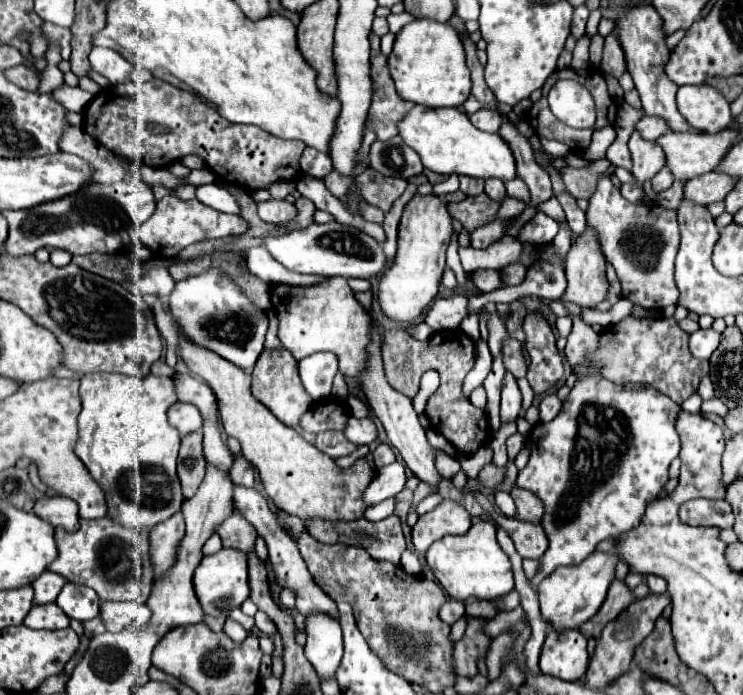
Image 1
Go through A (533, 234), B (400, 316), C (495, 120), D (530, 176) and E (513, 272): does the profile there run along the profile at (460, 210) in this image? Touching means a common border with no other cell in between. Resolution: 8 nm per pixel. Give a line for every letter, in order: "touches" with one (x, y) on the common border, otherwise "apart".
A: apart
B: touches (448, 211)
C: apart
D: apart
E: apart

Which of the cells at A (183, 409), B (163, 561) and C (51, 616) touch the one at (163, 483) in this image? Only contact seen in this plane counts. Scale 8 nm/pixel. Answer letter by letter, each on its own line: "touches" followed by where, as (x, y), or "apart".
A: touches (168, 419)
B: touches (165, 519)
C: apart

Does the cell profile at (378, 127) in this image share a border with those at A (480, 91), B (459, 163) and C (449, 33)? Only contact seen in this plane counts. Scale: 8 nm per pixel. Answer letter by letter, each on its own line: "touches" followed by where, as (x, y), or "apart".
A: apart
B: touches (398, 127)
C: touches (394, 84)

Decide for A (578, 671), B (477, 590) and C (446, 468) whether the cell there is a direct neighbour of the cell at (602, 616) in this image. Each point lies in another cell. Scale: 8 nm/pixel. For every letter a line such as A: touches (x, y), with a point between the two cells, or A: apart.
A: touches (582, 633)
B: apart
C: apart

